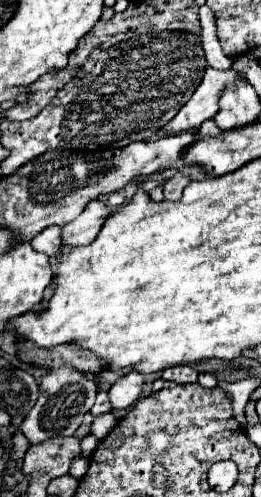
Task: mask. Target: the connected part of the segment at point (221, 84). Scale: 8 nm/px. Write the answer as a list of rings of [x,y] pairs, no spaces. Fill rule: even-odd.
[[[232,67],[226,71],[206,69],[202,83],[198,85],[190,101],[178,111],[178,115],[164,129],[170,133],[188,131],[188,129],[200,127],[202,121],[212,119],[218,113],[218,101],[222,97],[222,89],[236,83],[238,79],[244,79],[244,75],[240,75]]]

